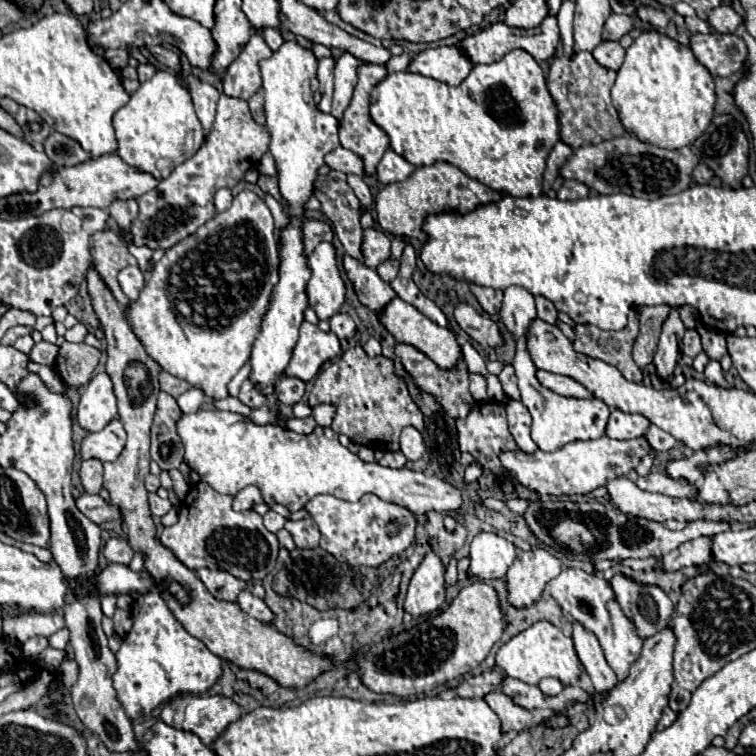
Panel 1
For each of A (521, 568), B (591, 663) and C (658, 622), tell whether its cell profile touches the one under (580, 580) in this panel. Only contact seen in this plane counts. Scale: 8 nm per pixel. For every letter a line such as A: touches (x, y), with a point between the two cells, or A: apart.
A: touches (553, 578)
B: touches (600, 646)
C: touches (624, 613)

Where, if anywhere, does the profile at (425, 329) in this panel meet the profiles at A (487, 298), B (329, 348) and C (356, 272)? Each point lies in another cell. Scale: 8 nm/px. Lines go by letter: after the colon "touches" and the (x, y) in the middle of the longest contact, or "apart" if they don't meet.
A: apart
B: apart
C: touches (387, 304)

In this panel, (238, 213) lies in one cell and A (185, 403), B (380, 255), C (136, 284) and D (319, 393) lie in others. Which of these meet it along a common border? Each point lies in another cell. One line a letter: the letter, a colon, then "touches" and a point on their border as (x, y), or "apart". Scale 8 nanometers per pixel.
A: touches (201, 391)
B: apart
C: touches (141, 290)
D: apart

